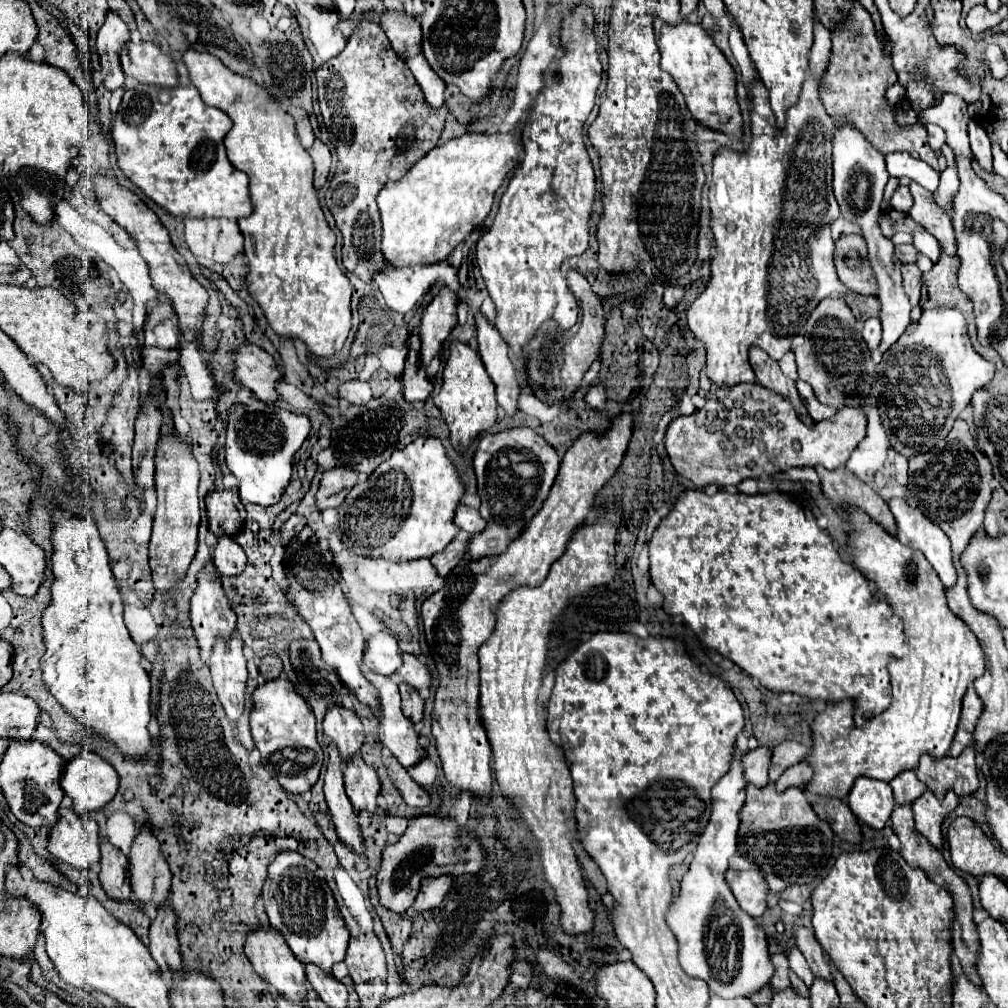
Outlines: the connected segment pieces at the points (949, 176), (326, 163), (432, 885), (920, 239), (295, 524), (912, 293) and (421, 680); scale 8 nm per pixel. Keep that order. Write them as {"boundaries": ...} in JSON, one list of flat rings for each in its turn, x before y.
{"boundaries":[[[947,167,940,173,940,182,937,190,933,193,936,204,945,212,949,213,952,208,954,194,959,188,957,170]],[[315,139,313,147,309,149,309,155,315,161,315,179,313,181,315,181,315,187,319,189,327,181,329,167,331,167,331,153,329,153,327,145,323,145,319,139]],[[449,875,429,877,429,879,421,881,421,889,419,889,419,895,413,903,413,909,415,911,427,911,427,909,437,907,443,901,443,897,449,893,451,883,453,883,453,879]],[[923,231,923,233,913,233,915,235,915,247,919,249,919,251,923,251,923,255,929,255,935,263,937,263,937,259,939,259,939,243,937,243,937,239,933,237,933,235,929,235,927,231]],[[291,515,283,525,281,525,281,529,279,529,279,535,281,535,281,545,283,547,287,547,289,545,289,541,301,531,305,527,305,519,303,517,299,517,299,515]],[[907,263,903,265,903,287,905,293,911,301,911,305,919,305,919,297,921,297,921,271,915,263]],[[403,653,403,667,395,673,399,681,405,681,407,685,419,689,429,689,431,687,431,671,427,665,423,665,415,655]]]}

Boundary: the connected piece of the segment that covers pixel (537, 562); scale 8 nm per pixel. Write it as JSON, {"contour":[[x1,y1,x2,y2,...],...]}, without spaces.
{"contour":[[617,415,605,433,581,433,565,453,559,475,541,511,531,519,521,537,497,557,483,557,457,565,443,587,421,607,425,637,439,671,439,689,433,707,433,737,443,761,443,771,451,785,467,789,479,799,491,791,491,749,479,715,479,647,495,631,495,611,499,603,517,587,537,587,545,581,551,565,563,555,571,535,585,521,595,493,619,469,631,439,633,417]]}

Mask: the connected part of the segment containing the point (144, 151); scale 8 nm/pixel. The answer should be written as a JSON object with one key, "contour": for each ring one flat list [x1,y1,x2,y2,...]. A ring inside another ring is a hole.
{"contour":[[127,43,121,49,121,67,125,75,149,83,125,91,113,121,111,135,123,173,175,217,241,219,251,215,249,177,229,163,223,145,223,137,231,129,229,115,205,105,197,87,177,85,173,59,155,43]]}

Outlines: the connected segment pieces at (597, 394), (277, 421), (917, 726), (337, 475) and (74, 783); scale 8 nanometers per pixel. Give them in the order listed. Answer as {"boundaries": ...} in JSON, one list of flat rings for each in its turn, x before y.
{"boundaries":[[[601,385,591,387,591,391,587,393,585,401,587,401,591,407,595,407,595,409,605,409,605,389,603,389]],[[251,399,245,405,237,405,229,413,225,461,239,481,241,501,269,507,281,499,281,493,291,479,293,455,303,445,309,431,311,423,305,415,289,413,277,405,267,407,257,399]],[[847,509,847,525,849,525,849,539,847,539,847,555,851,557,851,563,867,575,867,579,877,585,873,591,879,597,889,599,891,607,901,615,905,625,905,645,907,651,903,657,889,659,889,675,893,685,893,701,891,707,869,719,865,725,855,727,853,725,853,703,841,701,827,705,825,711,821,711,813,725,811,725,811,739,813,747,807,755,807,763,813,767,813,777,805,785,805,789,819,797,837,797,845,799,853,787,853,781,857,777,871,777,881,781,891,781,897,773,905,769,917,769,919,757,923,753,929,753,933,759,941,759,949,753,959,713,961,713,961,701,967,691,967,685,973,683,977,677,981,677,985,669,985,655,979,647,979,641,975,633,965,625,951,609,947,607,945,599,945,587,941,585,941,579,937,577,935,569,929,565,925,555,917,549,909,549,903,543,899,543,893,535,889,535,879,523,871,521,871,517,861,509]],[[333,467,325,471,317,491,317,507,321,511,327,507,339,507,349,489,357,483,357,477,359,473,349,467]],[[83,749,77,757,73,757,65,769,63,769,63,775,61,775,61,789,65,791,65,795,73,801,73,809,79,813,79,815,87,815,91,811,97,811,97,809,103,809,117,793,117,787,119,787,119,777,117,777,117,771,105,761,101,759,97,753,89,751,89,749]]]}

